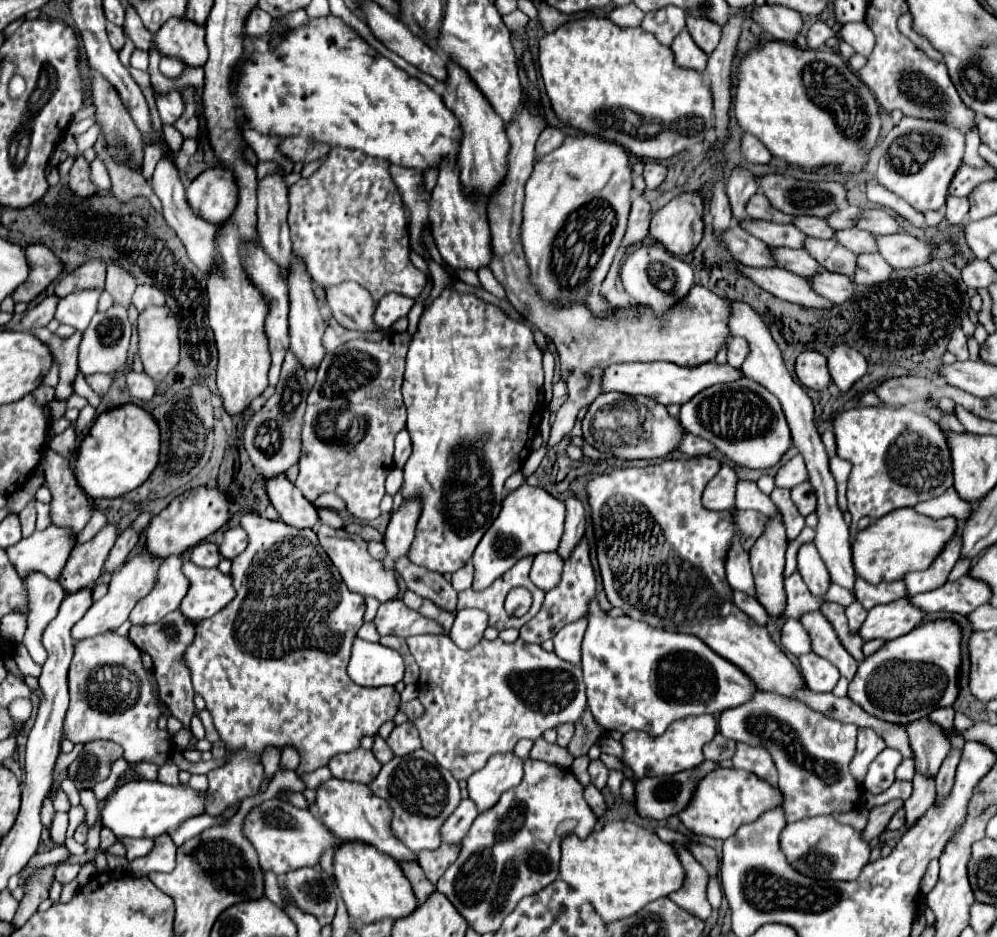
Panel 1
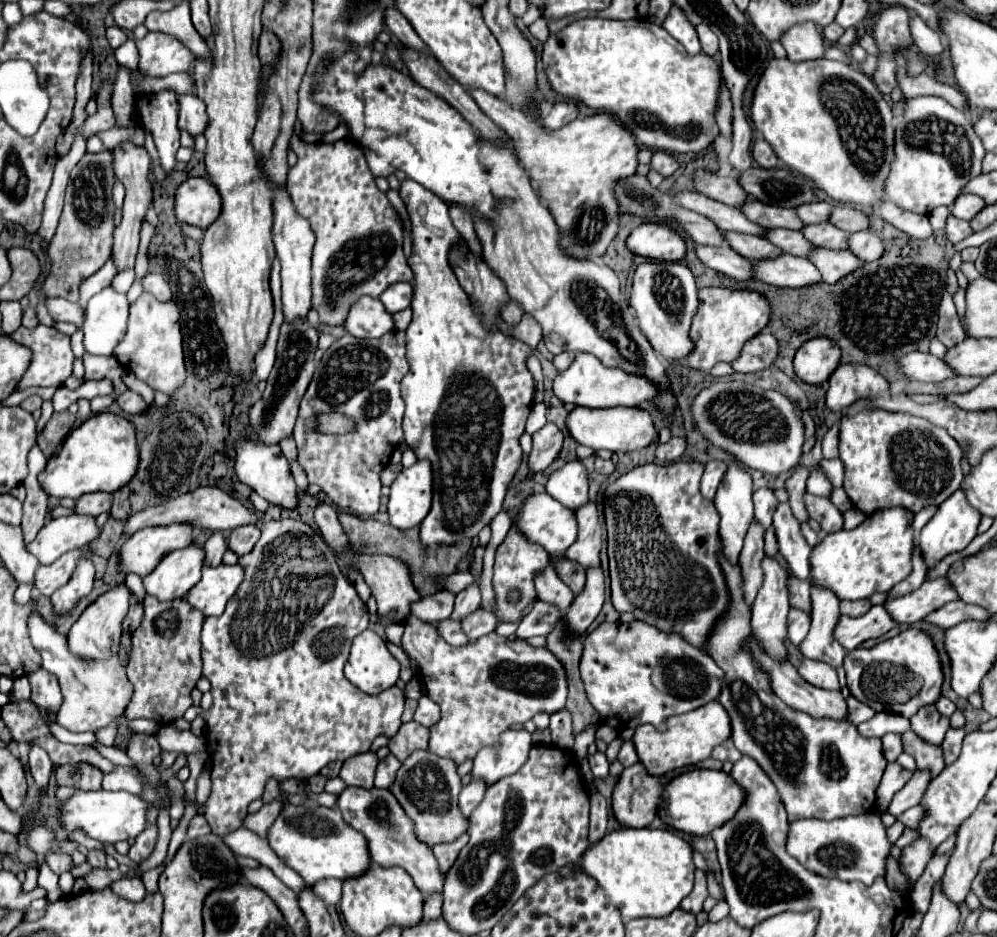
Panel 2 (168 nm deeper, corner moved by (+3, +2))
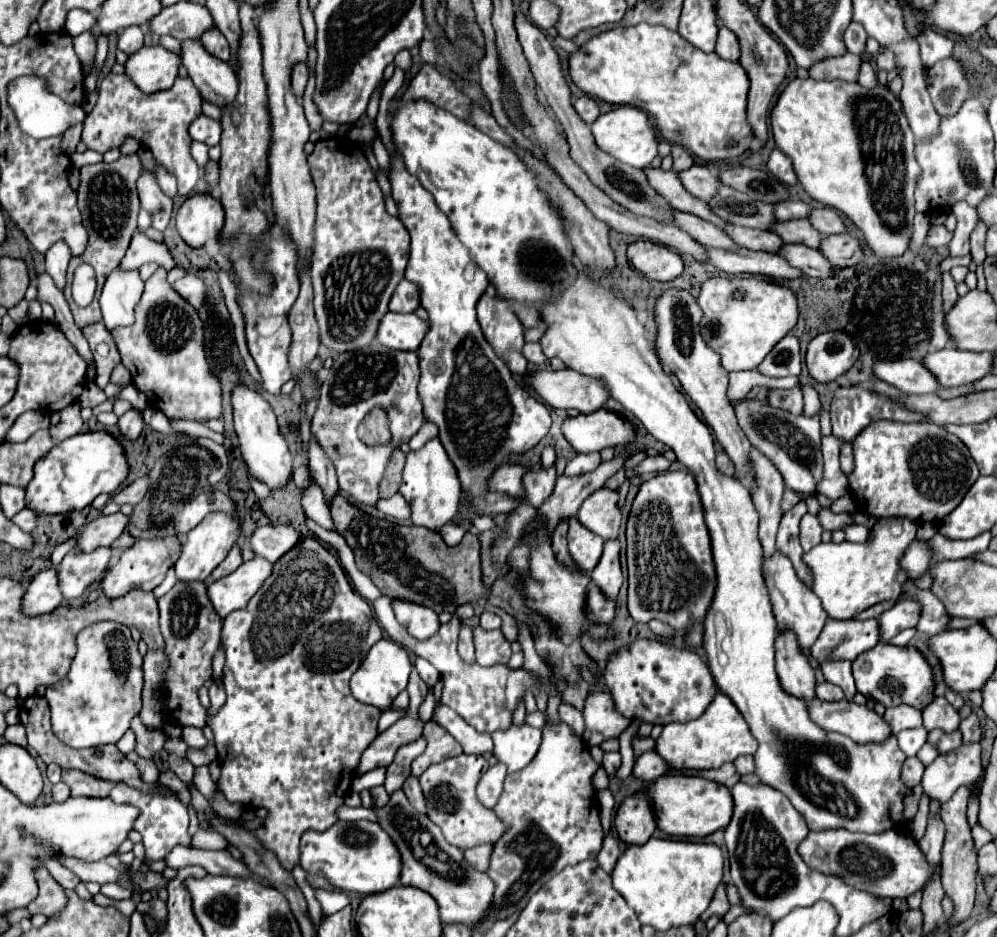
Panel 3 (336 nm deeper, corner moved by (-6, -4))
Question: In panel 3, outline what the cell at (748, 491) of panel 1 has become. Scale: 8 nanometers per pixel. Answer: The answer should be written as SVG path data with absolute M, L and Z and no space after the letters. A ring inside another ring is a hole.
M805 513L805 515L801 517L801 525L799 525L799 529L801 529L801 531L799 531L801 547L803 547L803 551L807 553L807 551L811 551L811 549L821 541L821 533L823 533L823 529L821 529L817 517L811 515L811 513Z

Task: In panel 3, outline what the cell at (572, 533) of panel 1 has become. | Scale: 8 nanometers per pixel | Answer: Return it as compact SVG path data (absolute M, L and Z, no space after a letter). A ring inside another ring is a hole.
M587 453L587 455L575 455L567 467L565 467L565 477L575 477L575 475L583 475L589 471L595 471L599 467L601 459L599 453Z

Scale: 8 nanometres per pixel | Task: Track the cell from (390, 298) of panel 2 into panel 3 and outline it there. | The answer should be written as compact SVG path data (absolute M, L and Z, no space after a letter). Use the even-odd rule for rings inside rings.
M405 279L395 289L389 309L395 313L413 313L419 307L419 293L415 291L413 283L407 283Z

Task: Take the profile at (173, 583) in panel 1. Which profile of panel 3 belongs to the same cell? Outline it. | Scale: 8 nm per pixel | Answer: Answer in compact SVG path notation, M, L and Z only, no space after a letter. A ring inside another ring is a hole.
M209 515L203 523L199 523L199 527L195 527L195 531L189 531L183 539L183 553L175 563L177 581L205 581L211 571L227 557L227 551L237 541L239 521L239 515Z

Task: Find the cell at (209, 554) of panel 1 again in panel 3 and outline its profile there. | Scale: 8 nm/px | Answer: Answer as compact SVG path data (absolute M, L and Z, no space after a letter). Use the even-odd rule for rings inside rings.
M233 545L231 547L231 551L229 551L229 555L225 557L225 561L211 573L211 581L215 581L215 579L221 579L221 577L225 577L225 575L229 575L229 573L233 573L239 565L241 565L243 561L241 561L241 551L239 551L239 545Z

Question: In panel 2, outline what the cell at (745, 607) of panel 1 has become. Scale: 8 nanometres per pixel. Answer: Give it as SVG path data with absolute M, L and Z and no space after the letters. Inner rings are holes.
M752 519L746 537L744 537L744 549L740 553L742 561L742 573L744 573L744 597L748 603L754 601L758 589L762 587L762 557L764 557L764 529L758 525L758 521Z

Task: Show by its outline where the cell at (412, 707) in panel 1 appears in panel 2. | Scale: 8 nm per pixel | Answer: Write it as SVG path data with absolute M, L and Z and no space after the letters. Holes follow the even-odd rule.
M422 697L418 701L418 709L416 709L416 715L414 715L414 721L424 725L424 727L430 727L430 725L436 725L438 723L438 717L440 717L440 709L434 701L430 701L430 697Z

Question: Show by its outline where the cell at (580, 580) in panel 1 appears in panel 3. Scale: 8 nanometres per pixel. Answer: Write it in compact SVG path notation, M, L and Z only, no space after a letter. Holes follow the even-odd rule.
M599 489L587 497L581 505L577 519L605 541L613 541L619 533L621 511L617 507L617 493L611 489Z

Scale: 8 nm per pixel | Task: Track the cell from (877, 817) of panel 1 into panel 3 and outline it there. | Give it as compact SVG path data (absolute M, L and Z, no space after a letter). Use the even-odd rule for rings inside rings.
M961 745L951 751L951 755L939 755L931 767L925 769L921 787L929 801L945 803L959 787L975 783L981 773L981 745Z

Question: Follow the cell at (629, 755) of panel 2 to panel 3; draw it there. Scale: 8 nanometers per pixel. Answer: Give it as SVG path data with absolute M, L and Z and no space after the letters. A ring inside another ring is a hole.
M645 751L641 753L637 759L635 759L635 765L633 765L633 775L637 779L641 779L643 783L649 783L651 779L657 779L661 777L669 767L663 763L663 759L659 759L655 755L655 751Z

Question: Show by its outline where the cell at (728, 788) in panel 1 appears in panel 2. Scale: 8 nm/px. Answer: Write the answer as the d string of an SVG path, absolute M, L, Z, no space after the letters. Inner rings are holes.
M692 769L680 773L668 783L664 797L658 805L658 817L676 831L684 831L690 835L706 835L714 827L732 819L738 807L742 805L742 799L744 791L738 785L734 785L728 773L712 769Z

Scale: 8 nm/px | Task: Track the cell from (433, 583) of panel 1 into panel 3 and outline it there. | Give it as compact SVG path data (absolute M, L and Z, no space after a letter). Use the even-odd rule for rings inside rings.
M487 603L485 605L485 609L489 612L493 612L499 615L502 619L502 627L501 630L508 641L516 641L517 640L517 625L516 619L503 611L501 608L492 606L491 604Z

